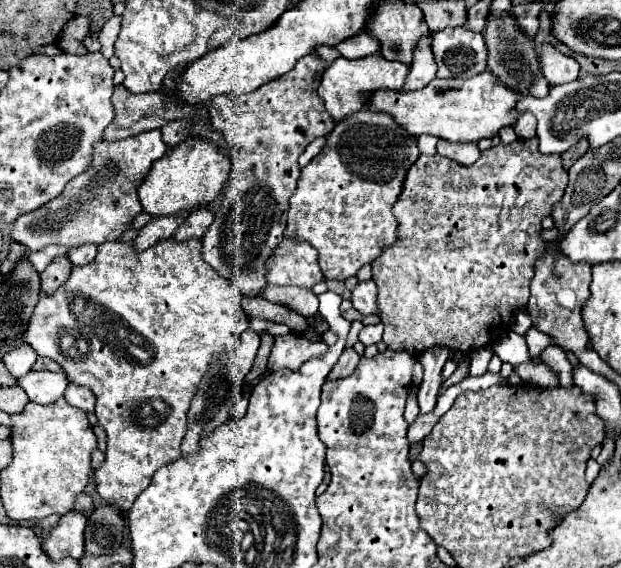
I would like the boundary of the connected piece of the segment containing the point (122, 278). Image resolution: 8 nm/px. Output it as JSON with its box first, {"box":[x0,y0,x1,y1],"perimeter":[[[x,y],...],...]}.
{"box":[24,238,248,514],"perimeter":[[[198,238],[186,240],[186,242],[174,242],[170,240],[162,240],[154,246],[150,246],[148,250],[136,254],[132,252],[128,242],[104,242],[98,246],[98,254],[94,258],[94,262],[86,264],[86,266],[78,266],[72,270],[70,280],[66,280],[66,284],[62,288],[56,290],[56,294],[46,296],[44,292],[40,292],[40,302],[30,318],[28,330],[24,334],[24,342],[28,342],[30,346],[34,346],[34,350],[40,356],[52,358],[54,362],[58,362],[68,378],[68,382],[76,384],[76,386],[86,386],[92,390],[92,394],[96,396],[96,418],[100,422],[100,426],[106,430],[108,434],[108,450],[106,450],[106,460],[104,464],[96,470],[96,488],[100,498],[116,508],[120,514],[126,514],[132,504],[136,502],[136,498],[148,488],[152,474],[168,464],[180,458],[180,442],[182,436],[186,432],[186,412],[190,406],[190,398],[194,396],[194,392],[198,390],[200,378],[204,376],[204,372],[208,370],[208,362],[216,356],[226,356],[230,350],[236,348],[240,334],[248,328],[248,316],[244,314],[242,306],[240,306],[240,298],[242,294],[238,294],[238,288],[232,286],[232,282],[228,282],[226,278],[222,278],[220,274],[216,274],[212,270],[210,264],[204,262],[202,254],[200,254],[202,242]]]}

